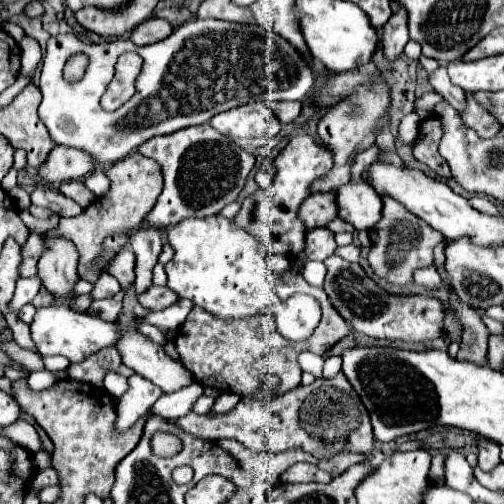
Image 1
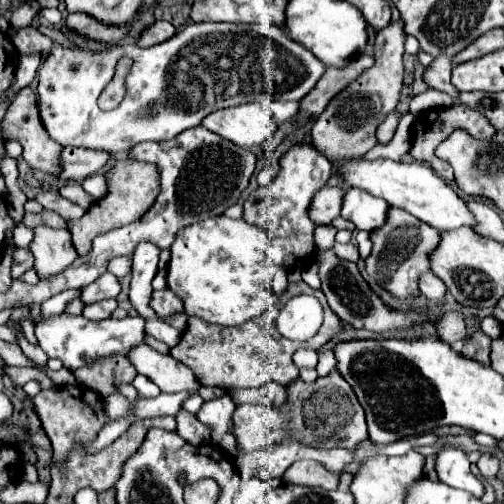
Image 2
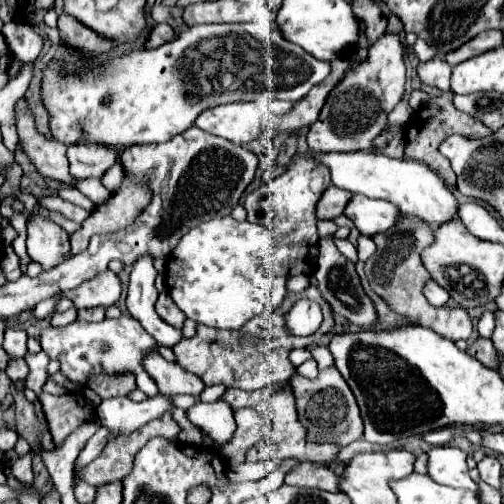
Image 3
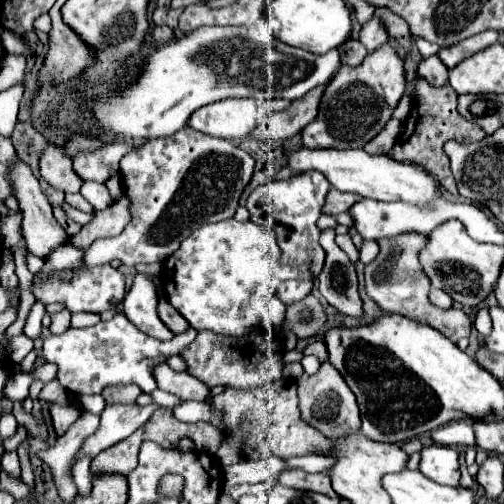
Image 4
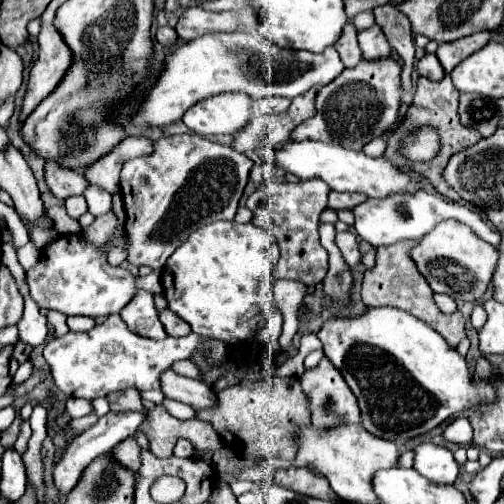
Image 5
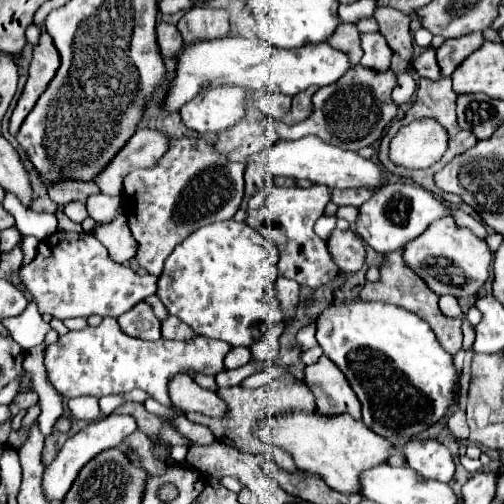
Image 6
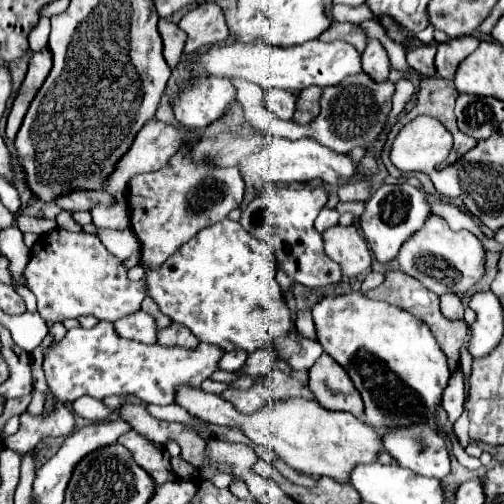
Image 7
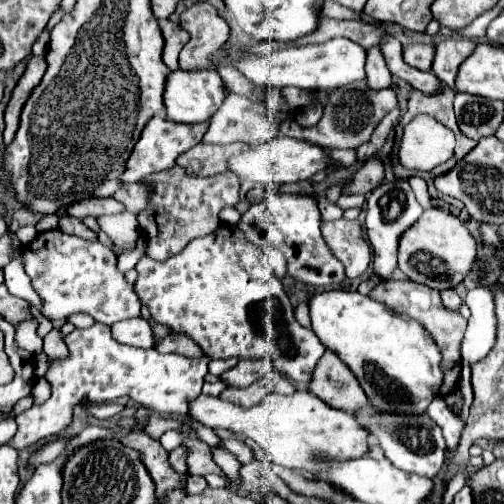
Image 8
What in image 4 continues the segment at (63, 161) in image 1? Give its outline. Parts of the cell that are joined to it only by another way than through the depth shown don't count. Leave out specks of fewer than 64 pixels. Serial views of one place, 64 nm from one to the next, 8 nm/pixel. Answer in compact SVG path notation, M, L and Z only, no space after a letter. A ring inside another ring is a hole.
M114 142L92 152L76 152L72 156L74 172L82 180L106 182L110 176L118 174L118 162L124 154L128 154L128 150L132 150L132 144Z

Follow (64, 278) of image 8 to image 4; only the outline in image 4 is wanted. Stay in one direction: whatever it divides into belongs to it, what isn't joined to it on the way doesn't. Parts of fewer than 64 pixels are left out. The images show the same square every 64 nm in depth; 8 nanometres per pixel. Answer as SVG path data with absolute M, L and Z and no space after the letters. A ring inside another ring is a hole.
M68 242L64 248L56 250L52 254L52 260L46 260L44 268L40 274L36 274L36 278L42 278L44 274L52 274L52 272L60 272L60 268L68 268L68 264L76 264L76 260L80 260L84 252L80 252L78 248L72 248L72 244ZM104 264L100 268L90 268L88 272L80 272L80 276L76 276L76 280L72 280L72 284L60 284L60 280L42 280L36 284L36 300L44 302L44 304L52 304L52 302L62 302L66 304L66 308L70 312L98 312L102 314L104 310L116 308L118 302L122 302L124 294L126 294L126 286L124 286L124 276L114 270L110 264Z

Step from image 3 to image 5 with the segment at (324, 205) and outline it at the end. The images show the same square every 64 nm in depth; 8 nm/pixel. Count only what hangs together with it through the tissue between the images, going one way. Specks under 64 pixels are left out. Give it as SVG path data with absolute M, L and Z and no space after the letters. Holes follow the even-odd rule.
M332 190L330 192L330 198L328 198L328 208L332 210L352 210L356 204L364 202L366 196L360 196L360 194L348 194L348 192L336 192Z

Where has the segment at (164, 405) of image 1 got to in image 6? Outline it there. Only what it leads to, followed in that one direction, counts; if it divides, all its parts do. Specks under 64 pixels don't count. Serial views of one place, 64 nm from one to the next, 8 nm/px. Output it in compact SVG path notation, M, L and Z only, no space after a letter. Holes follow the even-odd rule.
M110 414L110 416L100 418L100 420L90 422L84 430L80 430L72 438L68 438L68 442L62 446L62 450L54 458L54 462L50 466L46 466L46 470L44 470L44 492L46 492L46 498L50 502L52 500L62 500L66 496L66 492L70 490L72 482L76 480L78 472L84 468L84 464L88 464L94 456L98 456L100 452L104 452L108 448L118 448L122 444L122 440L126 436L130 436L134 430L136 430L134 416Z

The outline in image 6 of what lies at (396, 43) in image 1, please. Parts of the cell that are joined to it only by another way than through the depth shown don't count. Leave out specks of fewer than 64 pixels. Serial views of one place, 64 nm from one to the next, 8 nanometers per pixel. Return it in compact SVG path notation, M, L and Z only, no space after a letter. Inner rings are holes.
M356 64L340 80L336 80L336 84L328 84L328 88L320 88L314 94L314 112L308 116L308 120L294 126L274 122L276 132L284 140L300 140L308 134L314 134L328 144L336 144L338 148L360 150L378 142L384 134L384 128L396 118L398 104L390 96L394 86L396 74L392 68L376 72L372 68Z

